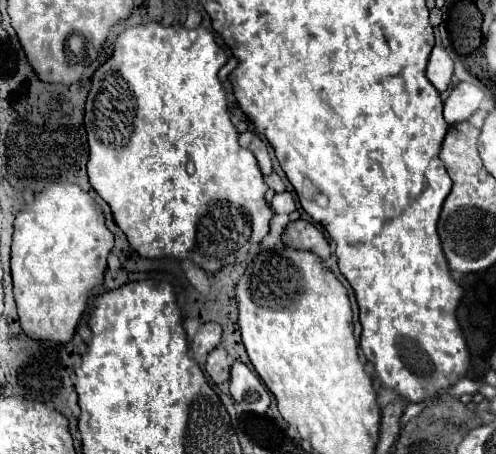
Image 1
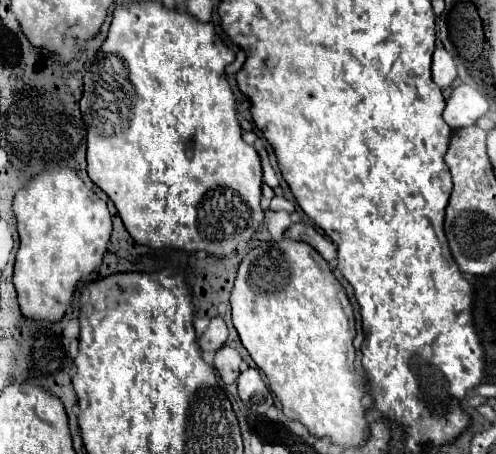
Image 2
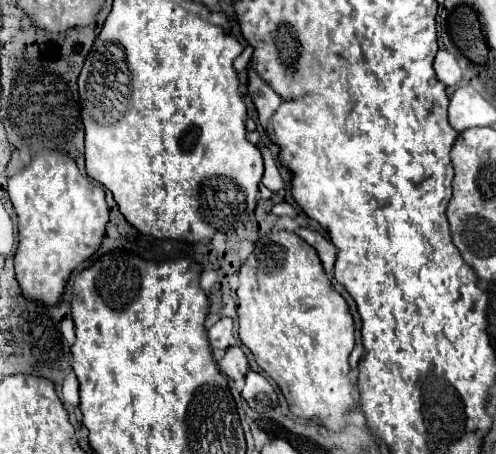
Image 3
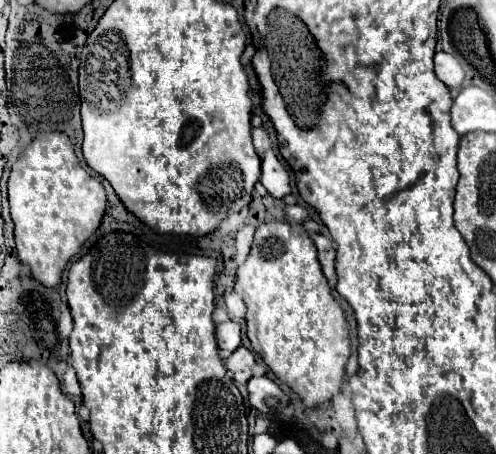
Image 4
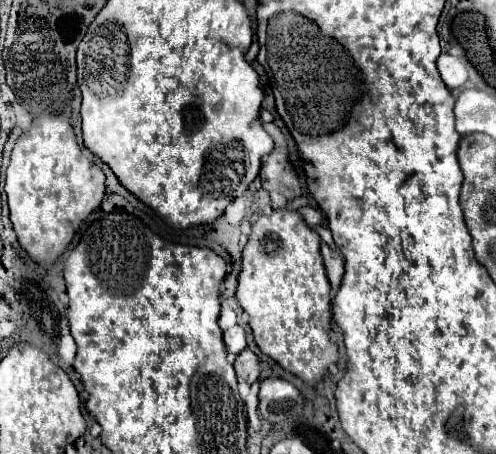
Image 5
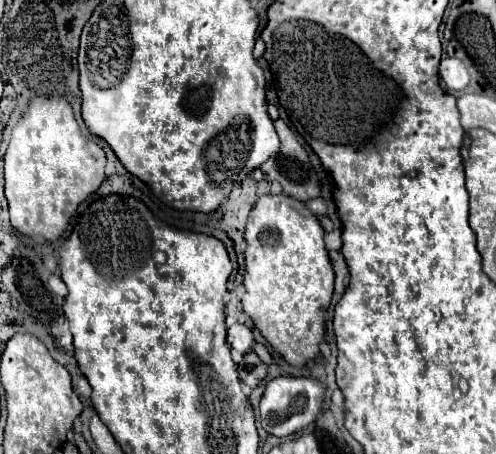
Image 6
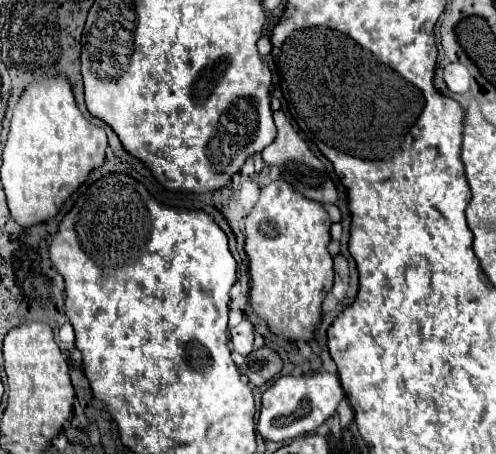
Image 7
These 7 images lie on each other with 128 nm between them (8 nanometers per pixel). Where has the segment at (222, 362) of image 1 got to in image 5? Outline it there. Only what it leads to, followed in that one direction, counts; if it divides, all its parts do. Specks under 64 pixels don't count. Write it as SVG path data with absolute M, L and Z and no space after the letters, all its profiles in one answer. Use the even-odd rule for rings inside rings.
M246 348L238 354L238 358L234 362L234 368L236 368L238 380L246 382L246 384L252 384L260 376L260 360L250 348Z

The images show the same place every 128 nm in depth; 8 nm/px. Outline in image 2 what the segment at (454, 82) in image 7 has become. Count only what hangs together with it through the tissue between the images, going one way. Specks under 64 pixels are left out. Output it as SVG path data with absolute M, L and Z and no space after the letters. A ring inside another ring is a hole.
M438 48L434 52L434 60L432 60L432 78L434 78L434 82L440 88L448 88L456 80L456 76L458 76L458 70L456 70L454 58L444 48Z

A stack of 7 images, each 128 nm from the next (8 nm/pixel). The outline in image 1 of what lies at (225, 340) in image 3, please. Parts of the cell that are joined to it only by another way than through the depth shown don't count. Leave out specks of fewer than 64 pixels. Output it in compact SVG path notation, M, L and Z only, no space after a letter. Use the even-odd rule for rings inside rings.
M206 322L198 330L198 334L194 336L194 340L192 340L194 360L202 364L204 358L208 356L208 352L212 352L220 344L220 338L222 338L222 326L216 324L216 322Z

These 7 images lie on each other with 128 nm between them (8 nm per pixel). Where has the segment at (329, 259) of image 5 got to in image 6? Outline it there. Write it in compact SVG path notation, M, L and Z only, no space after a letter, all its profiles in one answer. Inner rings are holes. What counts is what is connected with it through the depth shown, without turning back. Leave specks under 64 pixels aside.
M330 252L330 260L332 260L332 266L334 266L334 272L336 272L336 294L344 294L346 286L344 286L344 280L348 278L348 266L346 266L346 260L340 252Z

